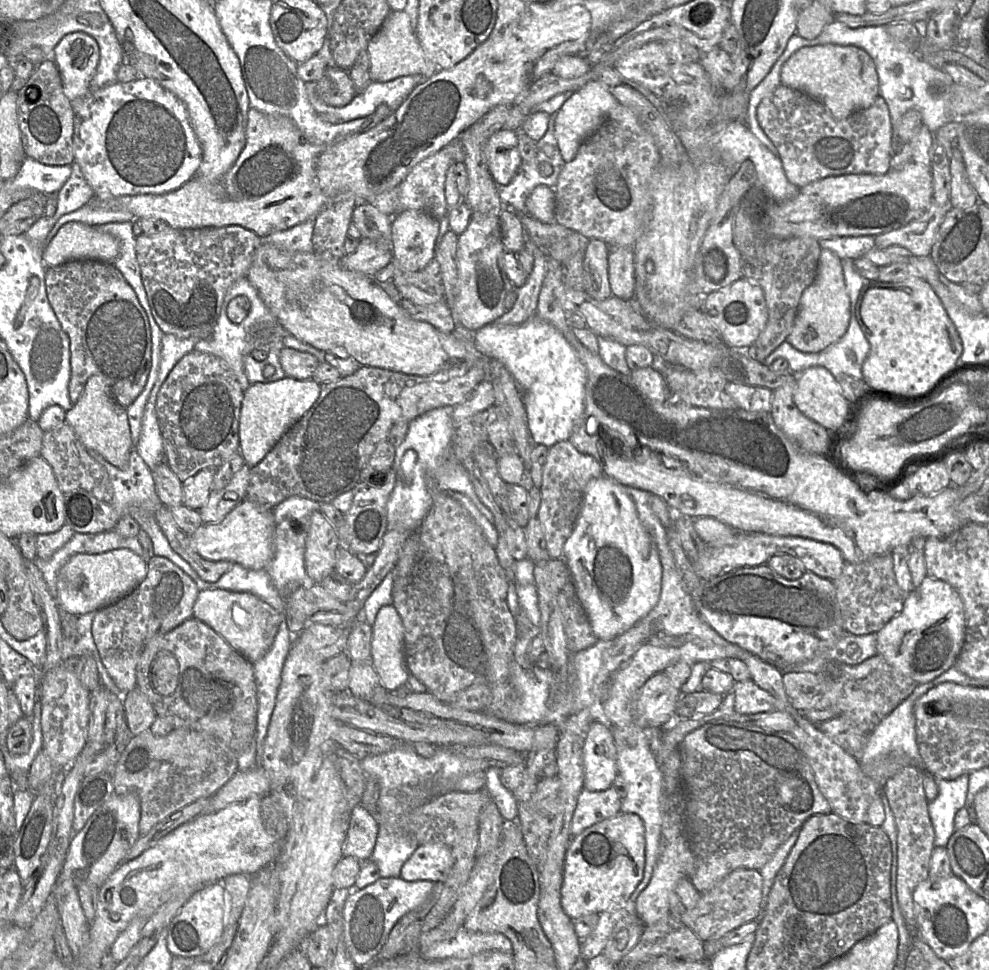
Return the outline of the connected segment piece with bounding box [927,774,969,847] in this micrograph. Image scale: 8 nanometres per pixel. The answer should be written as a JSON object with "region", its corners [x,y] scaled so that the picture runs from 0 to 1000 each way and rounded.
{"region":[[[977,798],[964,804],[944,802],[948,820],[938,827],[938,838],[945,860],[944,871],[956,873],[966,857],[965,841],[970,834],[975,832],[980,802]]]}

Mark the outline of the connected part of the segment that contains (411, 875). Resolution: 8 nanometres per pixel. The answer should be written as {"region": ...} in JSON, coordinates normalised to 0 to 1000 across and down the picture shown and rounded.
{"region":[[[441,869],[427,870],[408,890],[403,904],[410,908],[449,909],[458,892],[459,885],[453,873]]]}

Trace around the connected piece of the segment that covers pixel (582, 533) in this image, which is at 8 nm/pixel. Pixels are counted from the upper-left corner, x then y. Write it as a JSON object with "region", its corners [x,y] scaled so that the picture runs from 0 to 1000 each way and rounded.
{"region":[[[615,491],[597,495],[580,545],[570,561],[569,577],[605,660],[618,660],[637,648],[661,627],[666,616],[666,569],[639,518],[633,502]]]}

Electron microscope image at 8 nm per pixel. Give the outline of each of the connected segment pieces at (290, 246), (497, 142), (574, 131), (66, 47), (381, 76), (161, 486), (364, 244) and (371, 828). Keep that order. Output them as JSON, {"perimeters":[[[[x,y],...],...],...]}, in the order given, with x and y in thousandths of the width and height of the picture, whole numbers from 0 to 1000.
{"perimeters":[[[[319,224],[294,235],[278,238],[265,245],[267,248],[293,260],[315,260],[316,235]]],[[[512,132],[503,134],[490,147],[489,159],[501,189],[515,190],[528,168],[523,136]]],[[[607,82],[597,84],[579,95],[563,115],[560,127],[560,138],[563,143],[564,155],[571,167],[576,167],[580,164],[587,148],[606,132],[614,116],[624,106],[626,105],[618,93]]],[[[84,33],[66,36],[55,48],[53,60],[73,110],[76,104],[92,95],[92,82],[100,65],[100,56],[97,41]]],[[[394,11],[386,27],[371,46],[374,67],[373,75],[377,84],[392,85],[399,80],[425,77],[429,80],[437,78],[443,69],[430,57],[422,38],[421,30],[416,27],[410,11]]],[[[166,475],[154,487],[159,510],[164,521],[170,525],[185,520],[185,499]]],[[[365,245],[360,258],[344,267],[344,273],[348,277],[377,285],[396,269],[396,264],[395,255]]],[[[364,829],[353,840],[353,852],[346,873],[348,882],[356,882],[368,890],[374,886],[379,872],[382,848]]]]}

